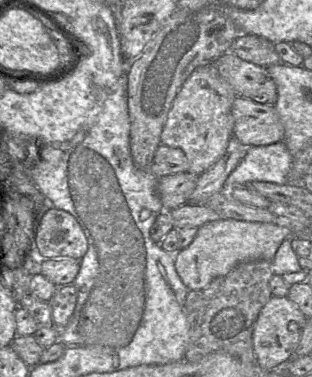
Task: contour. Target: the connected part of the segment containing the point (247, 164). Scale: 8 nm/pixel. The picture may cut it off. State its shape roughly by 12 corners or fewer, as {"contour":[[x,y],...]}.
{"contour":[[284,142],[248,147],[225,190],[290,182]]}

